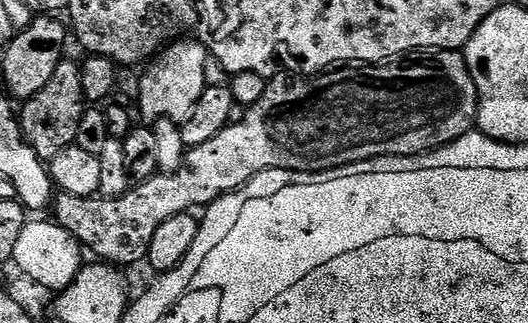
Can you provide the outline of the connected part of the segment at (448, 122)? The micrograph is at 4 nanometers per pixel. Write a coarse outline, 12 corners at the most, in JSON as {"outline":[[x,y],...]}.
{"outline":[[462,51],[267,82],[182,167],[55,194],[95,260],[272,169],[447,147],[478,122]]}

